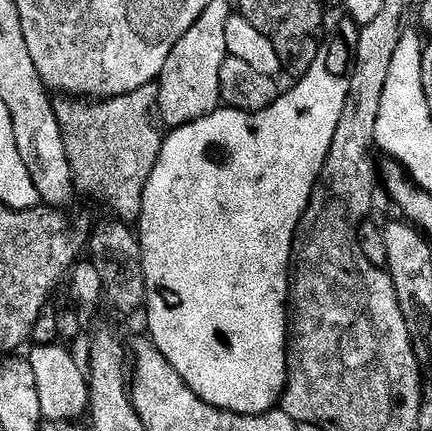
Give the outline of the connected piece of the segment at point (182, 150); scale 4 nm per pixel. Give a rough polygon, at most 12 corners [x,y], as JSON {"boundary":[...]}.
{"boundary":[[346,96],[165,137],[138,223],[150,341],[206,404],[277,409],[292,241]]}

